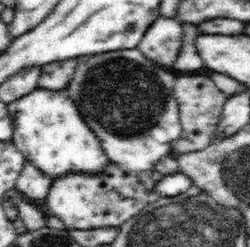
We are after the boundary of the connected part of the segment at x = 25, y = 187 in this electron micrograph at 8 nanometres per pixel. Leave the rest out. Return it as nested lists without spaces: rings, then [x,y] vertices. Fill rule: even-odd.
[[[26,162],[22,173],[18,177],[16,189],[26,199],[30,199],[32,204],[45,208],[52,184],[52,178],[44,175],[34,165]]]

